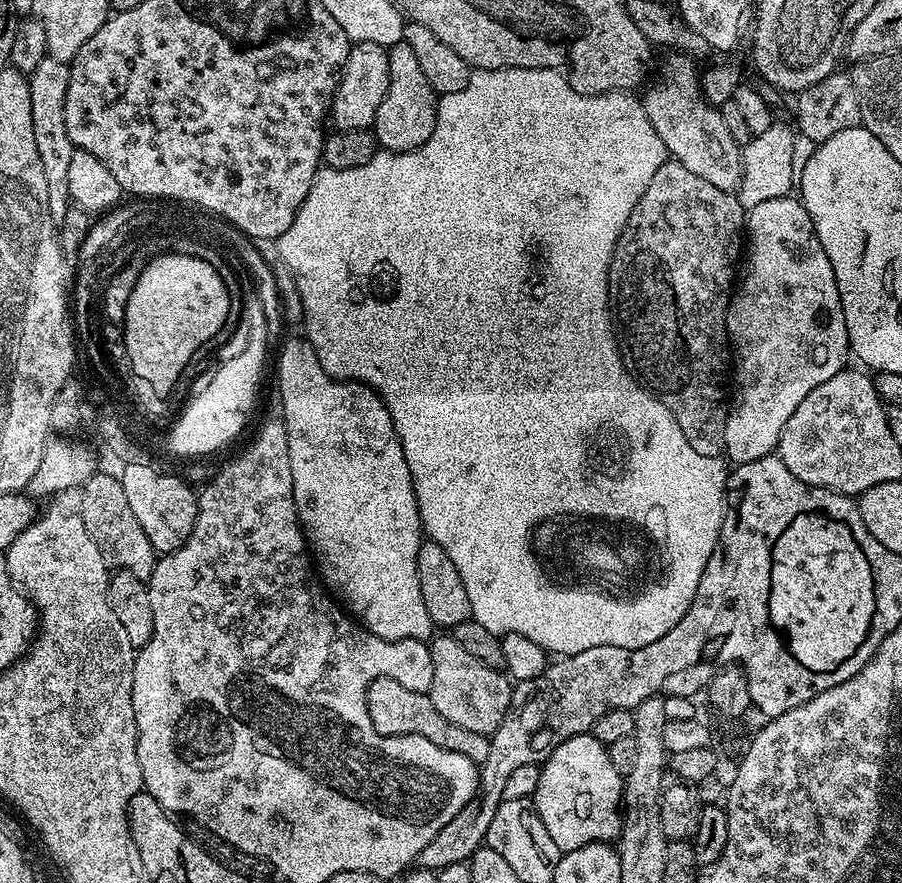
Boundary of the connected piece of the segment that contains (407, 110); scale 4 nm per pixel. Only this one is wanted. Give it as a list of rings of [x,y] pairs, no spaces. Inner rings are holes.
[[[405,42],[393,44],[387,49],[387,53],[388,85],[386,86],[386,94],[382,98],[382,106],[378,106],[374,135],[377,145],[385,152],[414,152],[428,141],[430,134],[434,134],[438,96],[432,91],[430,82],[427,81],[422,67],[418,64],[418,59],[411,52],[408,44]]]

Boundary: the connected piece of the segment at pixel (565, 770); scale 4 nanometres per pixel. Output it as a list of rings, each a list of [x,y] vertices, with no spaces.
[[[585,734],[562,742],[543,761],[534,797],[534,807],[542,818],[542,826],[546,826],[550,838],[554,838],[554,846],[558,846],[561,853],[566,853],[570,850],[578,850],[587,844],[612,842],[619,837],[623,795],[624,781],[610,762],[606,745],[598,742],[598,738]]]

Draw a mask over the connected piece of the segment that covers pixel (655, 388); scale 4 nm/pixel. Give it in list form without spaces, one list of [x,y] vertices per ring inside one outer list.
[[[665,159],[662,166],[650,178],[650,186],[642,190],[642,198],[638,198],[638,206],[630,214],[622,234],[612,251],[608,266],[608,313],[612,316],[612,335],[616,338],[616,349],[620,351],[626,370],[641,384],[646,391],[657,396],[674,414],[674,422],[682,426],[682,434],[686,434],[689,448],[695,450],[697,456],[724,456],[726,442],[726,418],[728,417],[729,401],[724,401],[724,375],[730,372],[730,345],[728,327],[724,319],[728,313],[728,302],[734,291],[734,281],[738,276],[738,265],[742,260],[742,233],[746,228],[746,210],[740,205],[736,194],[726,190],[718,190],[718,186],[698,178],[698,174],[686,170],[677,160]]]

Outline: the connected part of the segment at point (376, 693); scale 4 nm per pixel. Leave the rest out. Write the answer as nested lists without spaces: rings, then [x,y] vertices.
[[[380,677],[370,682],[366,694],[366,706],[374,730],[382,736],[420,735],[444,750],[470,758],[470,762],[474,762],[477,766],[484,764],[490,754],[489,737],[476,734],[474,730],[465,730],[463,726],[450,722],[450,718],[445,718],[443,714],[438,714],[438,710],[434,710],[434,702],[427,692],[407,689],[392,678]]]

